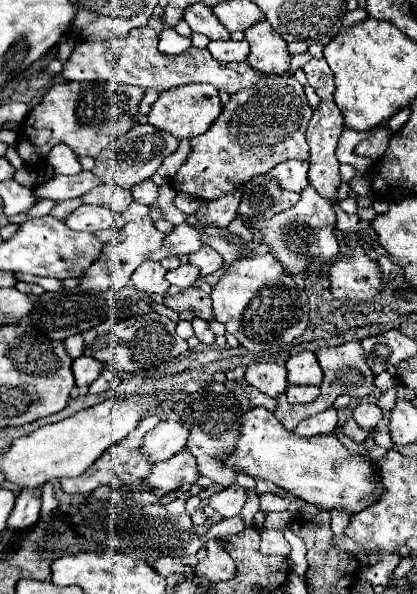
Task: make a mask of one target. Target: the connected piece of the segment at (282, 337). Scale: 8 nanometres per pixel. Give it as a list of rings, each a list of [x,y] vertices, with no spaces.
[[[270,254],[240,258],[226,266],[224,276],[212,288],[212,308],[214,318],[222,322],[244,348],[262,356],[286,350],[308,326],[308,296],[304,288],[300,288],[292,276],[286,276],[282,264]]]

